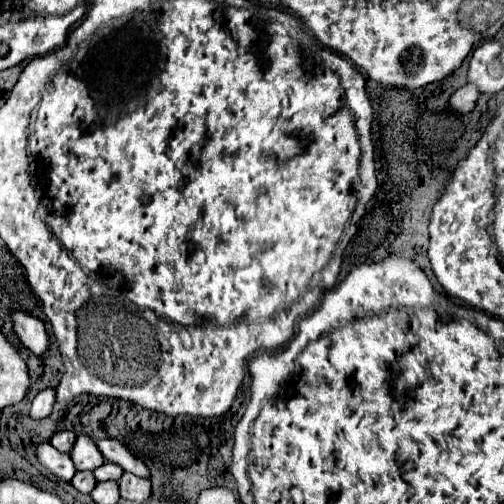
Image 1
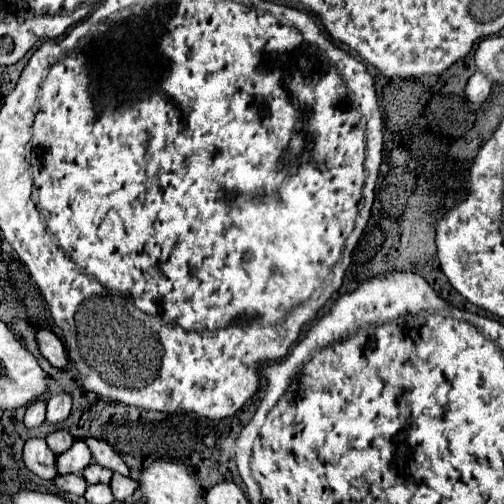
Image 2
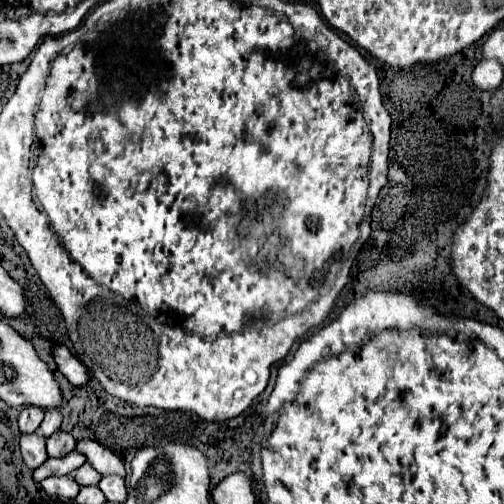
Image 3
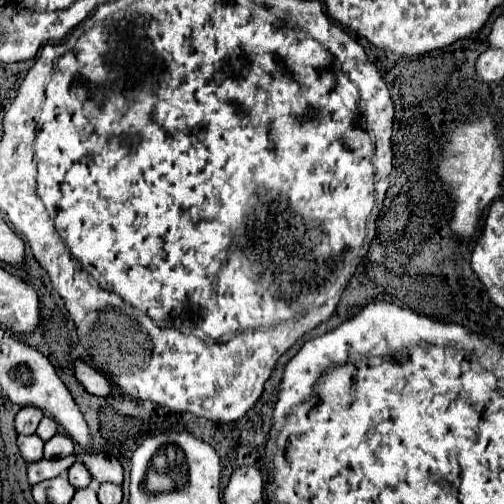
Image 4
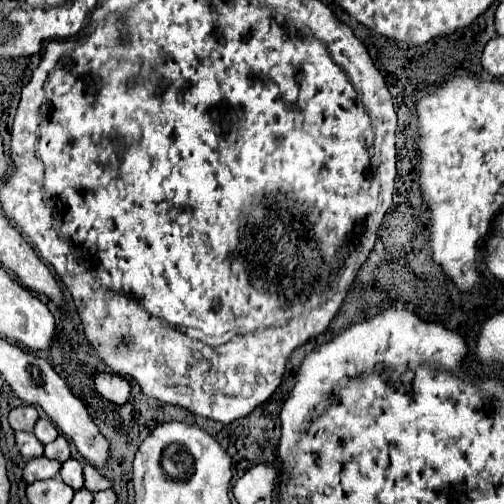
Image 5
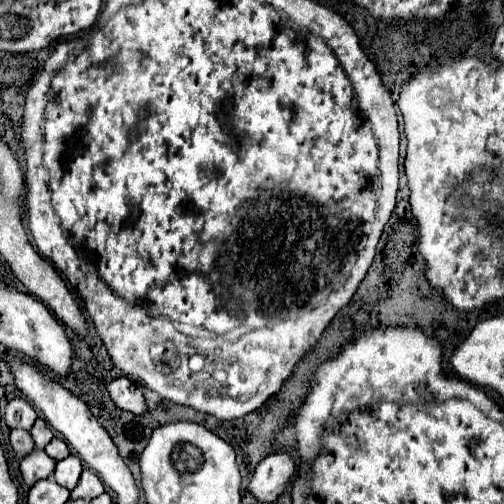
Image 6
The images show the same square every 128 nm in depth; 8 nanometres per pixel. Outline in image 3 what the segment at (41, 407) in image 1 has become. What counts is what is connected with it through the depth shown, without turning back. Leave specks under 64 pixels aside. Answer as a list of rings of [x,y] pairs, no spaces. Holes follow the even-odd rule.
[[[26,406],[18,416],[18,428],[22,434],[30,434],[30,432],[38,430],[42,420],[44,420],[44,410],[40,410],[36,406]]]

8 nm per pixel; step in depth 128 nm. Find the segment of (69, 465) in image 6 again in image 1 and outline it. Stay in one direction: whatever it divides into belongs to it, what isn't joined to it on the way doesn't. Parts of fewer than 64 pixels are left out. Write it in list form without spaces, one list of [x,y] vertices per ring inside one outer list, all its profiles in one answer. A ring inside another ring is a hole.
[[[104,462],[102,466],[98,466],[98,468],[94,470],[94,476],[96,476],[98,482],[104,482],[104,480],[120,480],[122,470],[120,470],[120,466],[116,466],[116,464]]]

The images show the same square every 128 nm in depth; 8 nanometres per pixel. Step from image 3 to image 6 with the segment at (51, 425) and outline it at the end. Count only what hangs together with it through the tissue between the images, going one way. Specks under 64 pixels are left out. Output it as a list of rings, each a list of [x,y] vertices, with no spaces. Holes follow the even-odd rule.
[[[38,418],[38,420],[34,422],[34,426],[32,426],[30,434],[32,434],[32,438],[34,438],[36,448],[44,448],[44,446],[54,438],[52,430],[48,428],[48,424],[46,424],[42,418]]]

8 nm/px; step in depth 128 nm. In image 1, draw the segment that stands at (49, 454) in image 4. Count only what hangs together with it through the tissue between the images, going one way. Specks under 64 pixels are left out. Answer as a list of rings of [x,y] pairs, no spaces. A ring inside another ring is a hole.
[[[56,432],[52,438],[50,438],[50,444],[60,450],[60,452],[70,452],[70,448],[74,446],[76,442],[76,434],[74,432]]]

